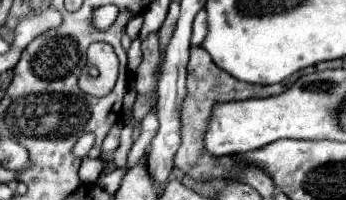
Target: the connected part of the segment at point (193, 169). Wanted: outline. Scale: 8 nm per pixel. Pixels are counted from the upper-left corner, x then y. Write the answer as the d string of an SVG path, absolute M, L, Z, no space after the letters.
M193 47L191 49L191 61L187 65L187 101L183 103L181 109L181 147L175 155L175 165L187 173L193 179L227 179L227 171L233 165L229 157L211 157L203 149L203 135L207 129L207 121L211 115L211 107L219 101L241 101L241 99L251 99L251 97L273 97L277 93L283 93L287 87L285 83L277 85L251 85L233 79L225 71L221 71L209 57L209 53L203 47Z

